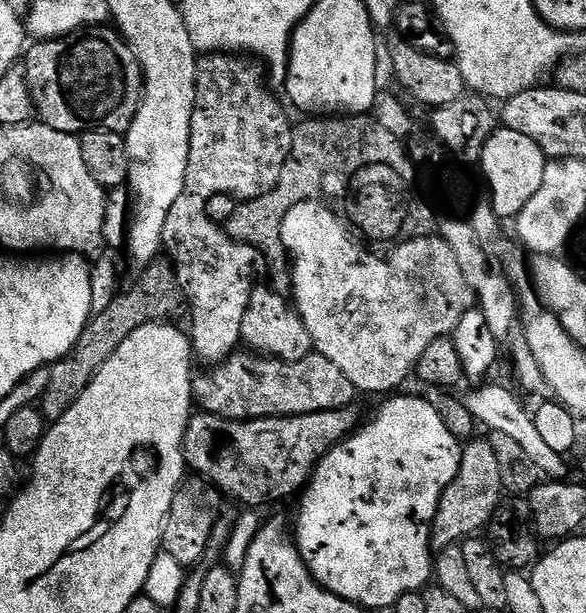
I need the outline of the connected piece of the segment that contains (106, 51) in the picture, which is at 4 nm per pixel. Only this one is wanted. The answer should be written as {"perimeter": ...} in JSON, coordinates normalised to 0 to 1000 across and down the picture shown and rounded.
{"perimeter":[[[181,41],[126,51],[99,64],[53,69],[41,90],[41,114],[44,135],[58,160],[63,192],[102,217],[133,220],[169,204],[186,214],[212,217],[225,204],[235,173],[242,168],[244,132],[239,100],[206,55]]]}

